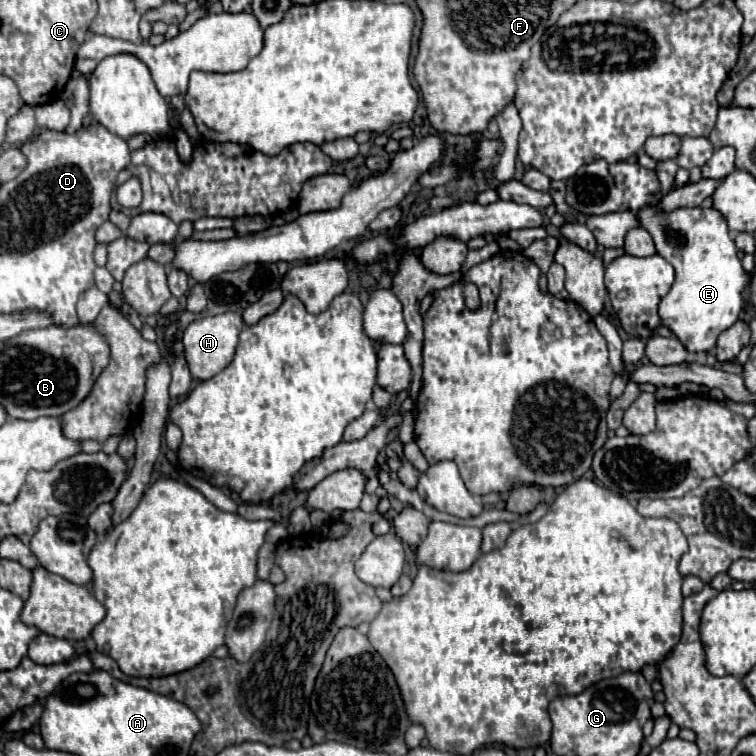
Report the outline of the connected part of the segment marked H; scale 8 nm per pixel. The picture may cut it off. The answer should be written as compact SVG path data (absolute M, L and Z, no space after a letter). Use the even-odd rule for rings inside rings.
M220 313L220 315L196 319L184 329L184 335L182 335L184 357L188 361L190 375L196 381L212 379L216 373L220 373L232 361L232 353L238 345L238 335L240 335L242 327L244 327L244 321L238 313Z

